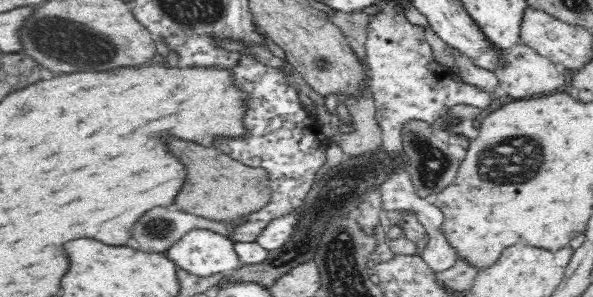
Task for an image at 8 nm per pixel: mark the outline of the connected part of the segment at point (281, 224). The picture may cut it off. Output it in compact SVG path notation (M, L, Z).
M299 210L286 213L285 216L275 217L257 237L256 241L268 251L282 247L290 241L293 233L299 225Z

